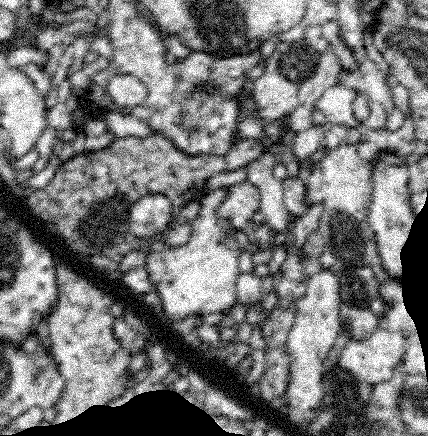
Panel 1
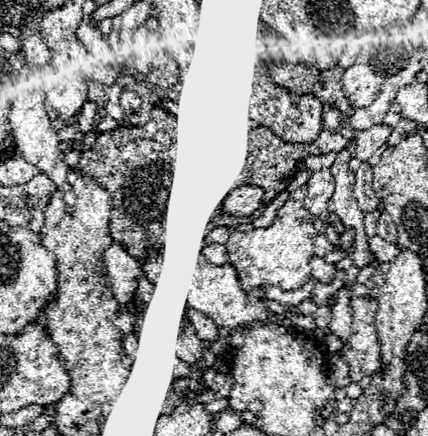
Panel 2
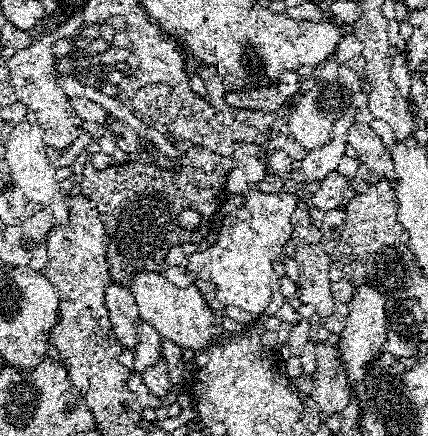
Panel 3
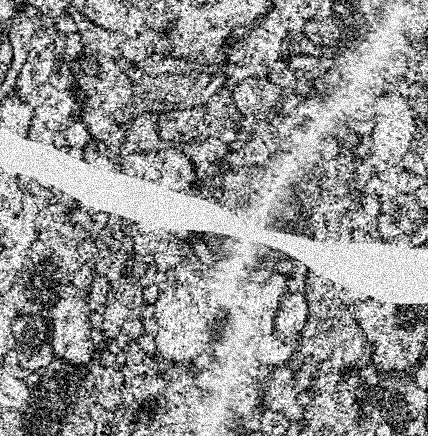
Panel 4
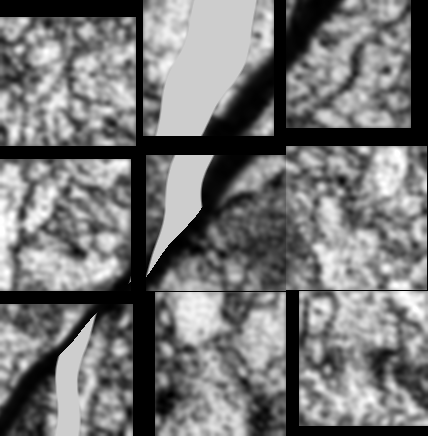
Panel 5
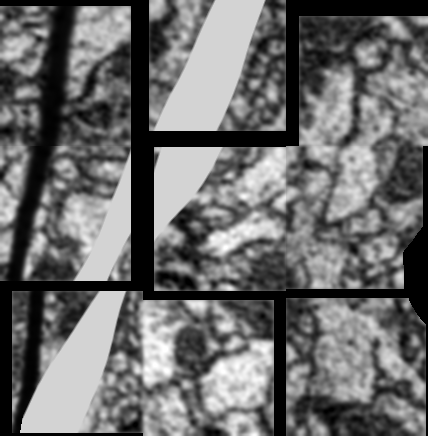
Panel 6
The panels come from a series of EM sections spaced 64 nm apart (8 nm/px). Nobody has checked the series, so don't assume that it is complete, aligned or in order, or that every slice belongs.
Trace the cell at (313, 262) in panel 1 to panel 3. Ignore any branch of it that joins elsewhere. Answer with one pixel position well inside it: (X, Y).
(343, 292)

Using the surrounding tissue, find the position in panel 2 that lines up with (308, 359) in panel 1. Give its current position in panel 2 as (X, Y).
(396, 343)

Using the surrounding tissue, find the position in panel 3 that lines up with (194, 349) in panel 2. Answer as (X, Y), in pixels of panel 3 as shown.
(163, 375)

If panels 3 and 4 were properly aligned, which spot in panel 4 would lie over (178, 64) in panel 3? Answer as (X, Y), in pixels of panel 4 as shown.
(235, 61)

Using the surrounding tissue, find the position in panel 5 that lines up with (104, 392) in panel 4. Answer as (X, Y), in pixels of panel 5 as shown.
(100, 396)

